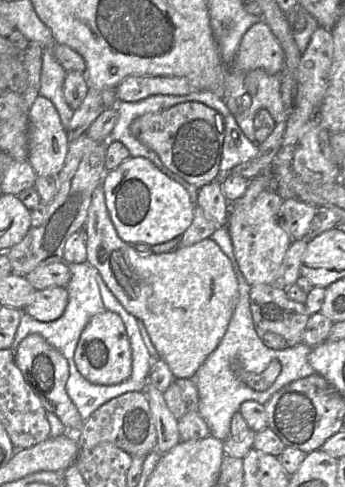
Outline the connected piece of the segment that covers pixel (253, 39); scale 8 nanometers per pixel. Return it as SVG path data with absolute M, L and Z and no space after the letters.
M263 19L244 34L233 67L242 72L262 69L270 75L279 75L283 70L284 51Z

